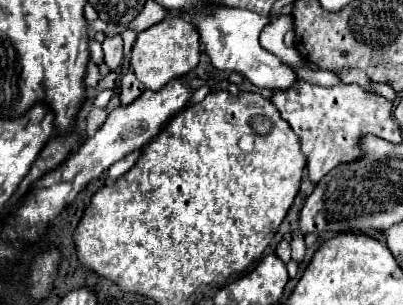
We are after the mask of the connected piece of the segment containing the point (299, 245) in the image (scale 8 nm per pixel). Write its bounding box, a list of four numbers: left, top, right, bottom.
[290,230,306,262]

